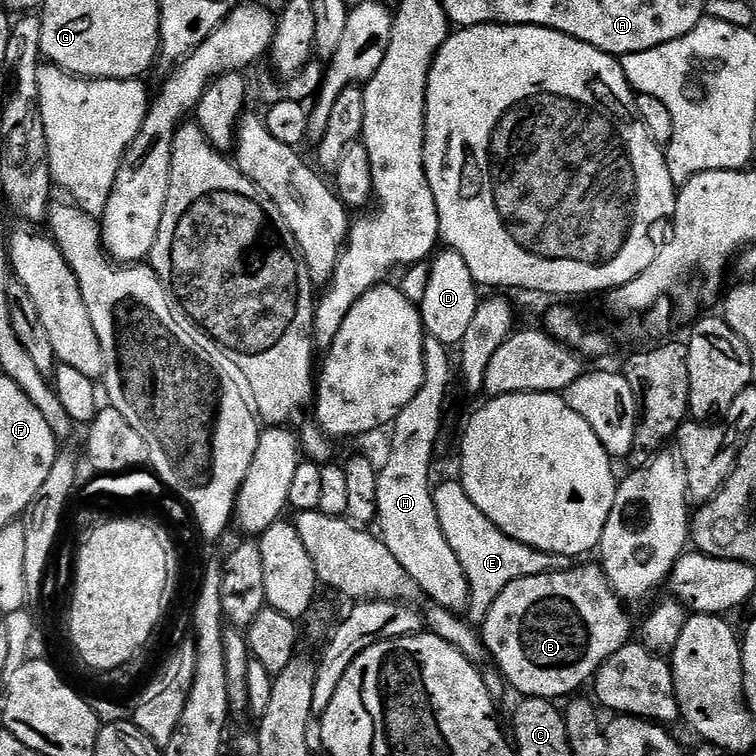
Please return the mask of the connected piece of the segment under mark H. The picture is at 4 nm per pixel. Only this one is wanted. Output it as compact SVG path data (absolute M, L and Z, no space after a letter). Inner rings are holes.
M427 335L423 342L423 384L414 398L402 408L390 428L392 440L390 450L383 464L379 467L377 478L377 514L376 528L378 535L390 554L394 555L398 564L402 566L410 578L428 596L431 603L435 603L450 609L454 613L461 613L468 607L469 580L466 578L462 564L457 555L446 541L446 536L439 525L437 512L434 510L432 498L432 460L434 450L442 428L442 416L444 414L444 402L448 394L448 388L454 376L454 368L450 366L447 345L438 342L433 336Z

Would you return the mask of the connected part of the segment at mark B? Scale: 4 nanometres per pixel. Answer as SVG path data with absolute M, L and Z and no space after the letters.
M580 562L575 566L569 566L562 569L560 572L547 572L546 574L538 574L537 576L527 576L526 578L518 578L514 582L510 582L510 586L506 586L506 590L502 590L502 594L498 594L498 598L494 602L494 606L490 606L490 610L486 614L482 625L482 639L489 657L493 656L496 659L495 667L500 675L507 681L507 687L514 690L517 688L524 698L535 698L537 700L550 700L553 702L559 701L559 696L563 698L571 697L584 683L591 681L596 675L596 671L603 666L608 656L612 656L618 650L622 650L624 644L629 643L634 636L634 620L628 617L628 612L625 605L622 603L616 591L610 586L610 582L606 578L603 568L599 563L584 564L588 562Z

